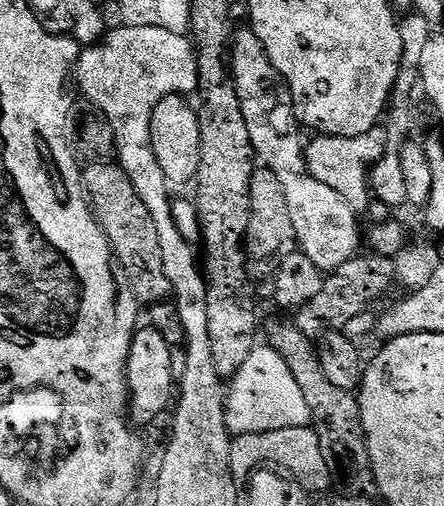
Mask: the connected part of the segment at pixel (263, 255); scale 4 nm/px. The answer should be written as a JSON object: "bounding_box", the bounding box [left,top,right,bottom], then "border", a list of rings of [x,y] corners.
{"bounding_box":[248,168,297,299],"border":[[[258,168],[250,180],[250,228],[248,229],[248,275],[256,290],[257,299],[275,299],[276,277],[282,262],[297,253],[294,220],[290,218],[290,204],[286,202],[286,192],[282,180],[267,168]]]}

